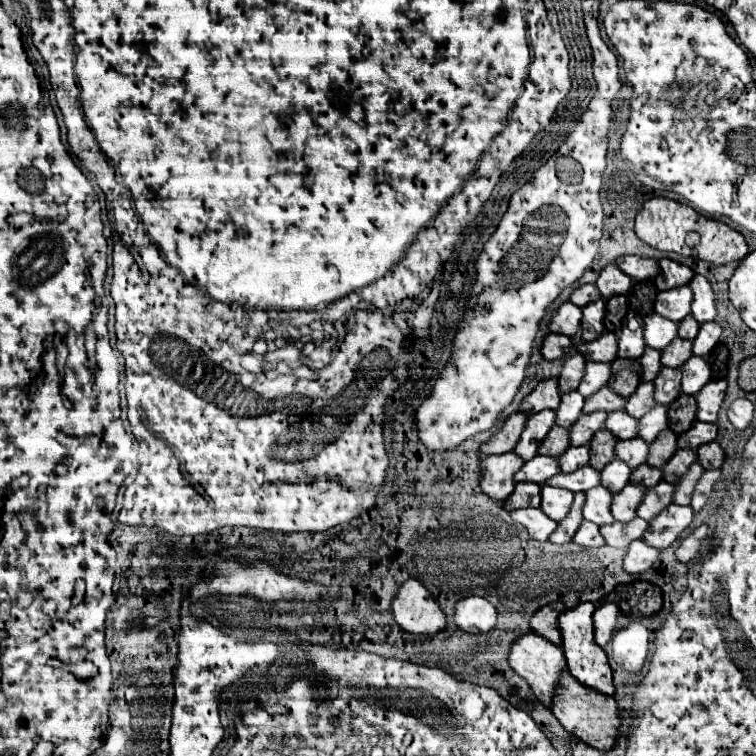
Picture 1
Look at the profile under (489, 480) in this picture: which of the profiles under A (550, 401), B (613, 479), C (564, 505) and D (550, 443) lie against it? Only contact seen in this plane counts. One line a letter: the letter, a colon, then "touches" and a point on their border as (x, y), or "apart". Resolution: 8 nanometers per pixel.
A: apart
B: apart
C: apart
D: apart

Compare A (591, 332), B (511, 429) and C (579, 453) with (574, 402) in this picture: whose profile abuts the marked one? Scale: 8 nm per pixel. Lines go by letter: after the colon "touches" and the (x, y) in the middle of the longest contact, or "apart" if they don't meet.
A: apart
B: apart
C: apart

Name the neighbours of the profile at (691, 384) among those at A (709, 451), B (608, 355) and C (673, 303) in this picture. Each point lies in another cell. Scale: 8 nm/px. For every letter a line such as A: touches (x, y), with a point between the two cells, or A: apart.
A: apart
B: apart
C: apart

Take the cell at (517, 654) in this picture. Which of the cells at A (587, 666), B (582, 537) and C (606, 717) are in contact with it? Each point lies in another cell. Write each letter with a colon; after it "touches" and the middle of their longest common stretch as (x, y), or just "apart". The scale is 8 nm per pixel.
A: touches (564, 657)
B: apart
C: touches (557, 688)

